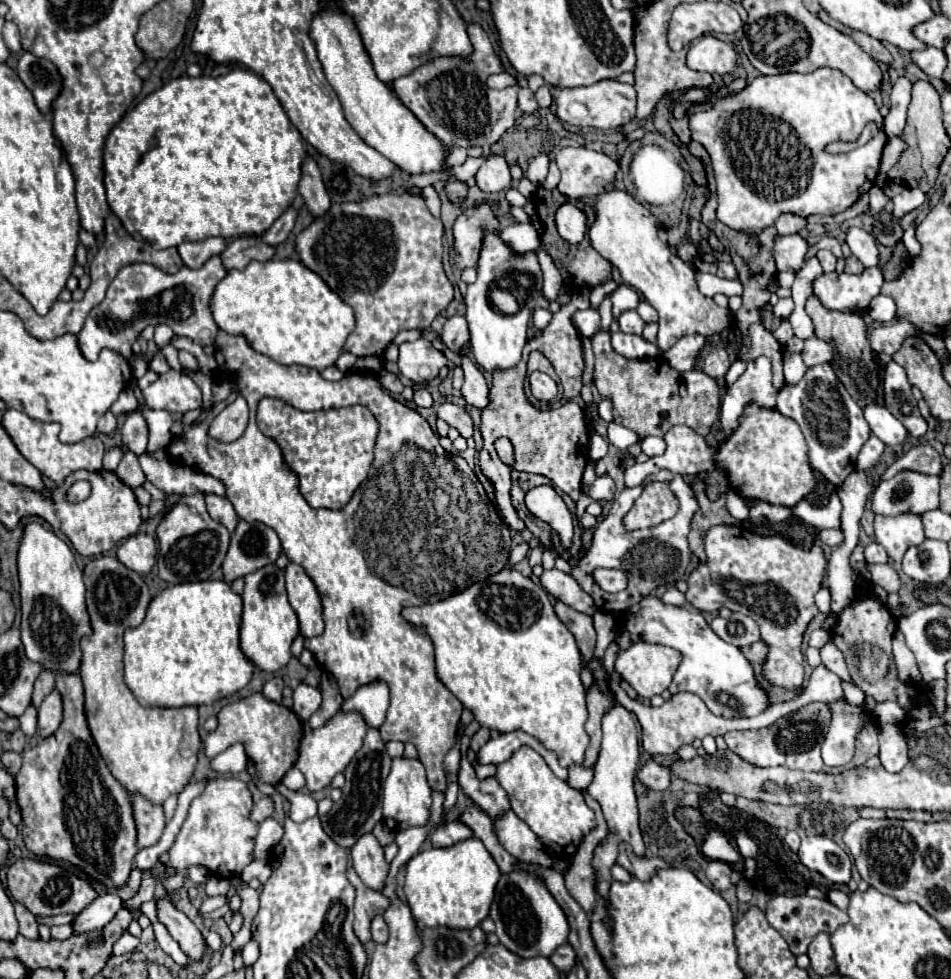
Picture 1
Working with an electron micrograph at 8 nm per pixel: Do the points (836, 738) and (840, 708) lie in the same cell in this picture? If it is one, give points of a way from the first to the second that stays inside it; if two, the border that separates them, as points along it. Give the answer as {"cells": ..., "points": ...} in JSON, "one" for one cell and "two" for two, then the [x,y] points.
{"cells":"one","points":[[839,723]]}

